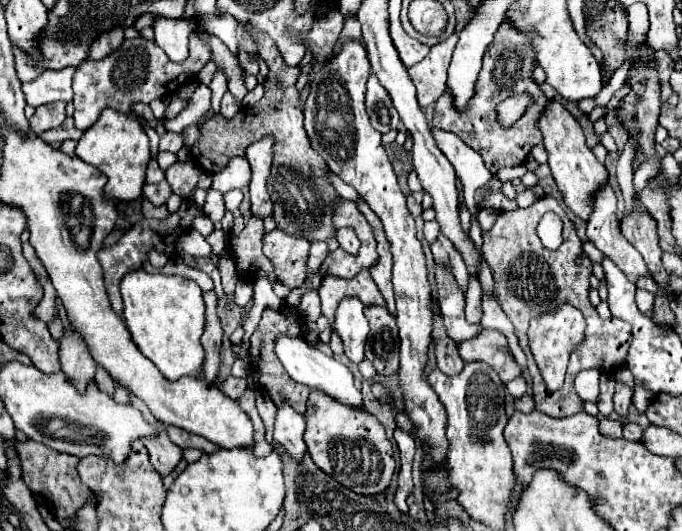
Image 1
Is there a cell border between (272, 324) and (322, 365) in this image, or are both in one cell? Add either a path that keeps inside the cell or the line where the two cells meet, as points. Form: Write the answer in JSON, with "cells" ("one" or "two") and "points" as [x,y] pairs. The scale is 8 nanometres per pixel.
{"cells":"two","points":[[302,337],[280,334],[275,339],[274,352],[281,365],[283,365],[284,370],[289,374],[289,377],[297,383],[307,385],[312,390]]}

